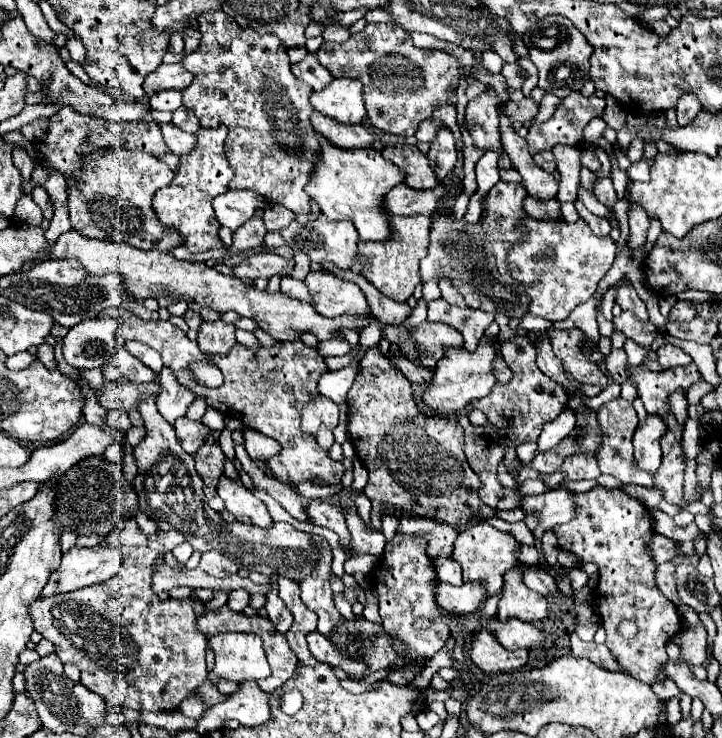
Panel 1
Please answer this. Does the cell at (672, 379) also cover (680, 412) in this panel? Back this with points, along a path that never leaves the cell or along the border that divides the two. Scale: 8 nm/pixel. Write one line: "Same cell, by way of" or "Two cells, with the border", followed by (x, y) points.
Two cells, with the border (669, 417), (669, 396), (673, 394), (674, 391), (677, 390), (683, 390), (683, 392), (686, 392)

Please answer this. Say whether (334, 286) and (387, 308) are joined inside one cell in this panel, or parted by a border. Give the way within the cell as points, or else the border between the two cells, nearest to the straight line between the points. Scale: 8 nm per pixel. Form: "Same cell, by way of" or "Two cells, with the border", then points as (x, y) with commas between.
Two cells, with the border (336, 271), (342, 279), (347, 279), (360, 287), (362, 293), (366, 296), (368, 305), (370, 305), (371, 317)

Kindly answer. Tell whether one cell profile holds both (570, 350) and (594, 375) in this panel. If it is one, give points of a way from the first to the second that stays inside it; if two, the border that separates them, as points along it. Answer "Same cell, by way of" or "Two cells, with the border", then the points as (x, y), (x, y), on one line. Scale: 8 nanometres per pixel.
Same cell, by way of (582, 365)

